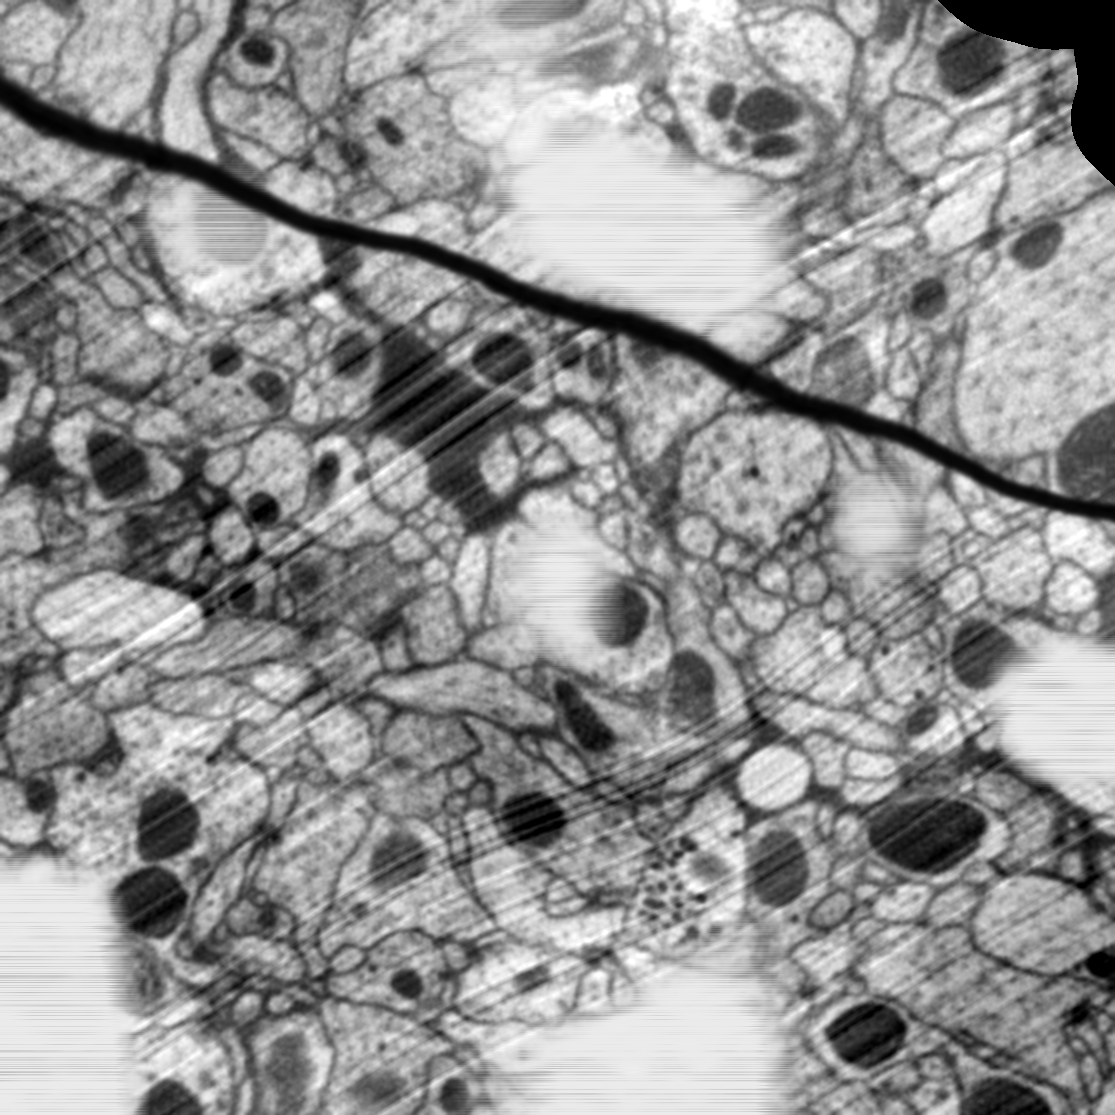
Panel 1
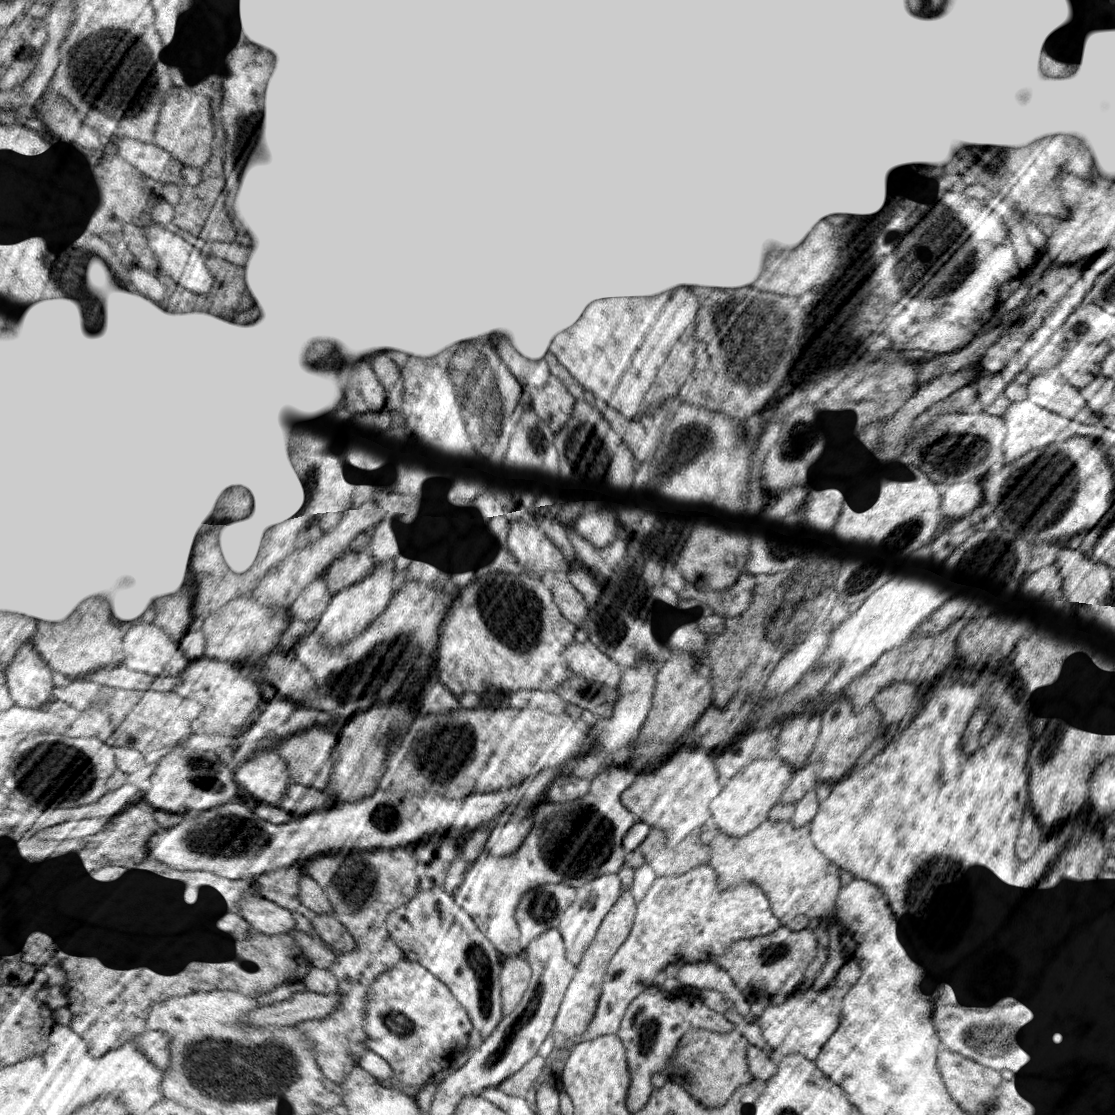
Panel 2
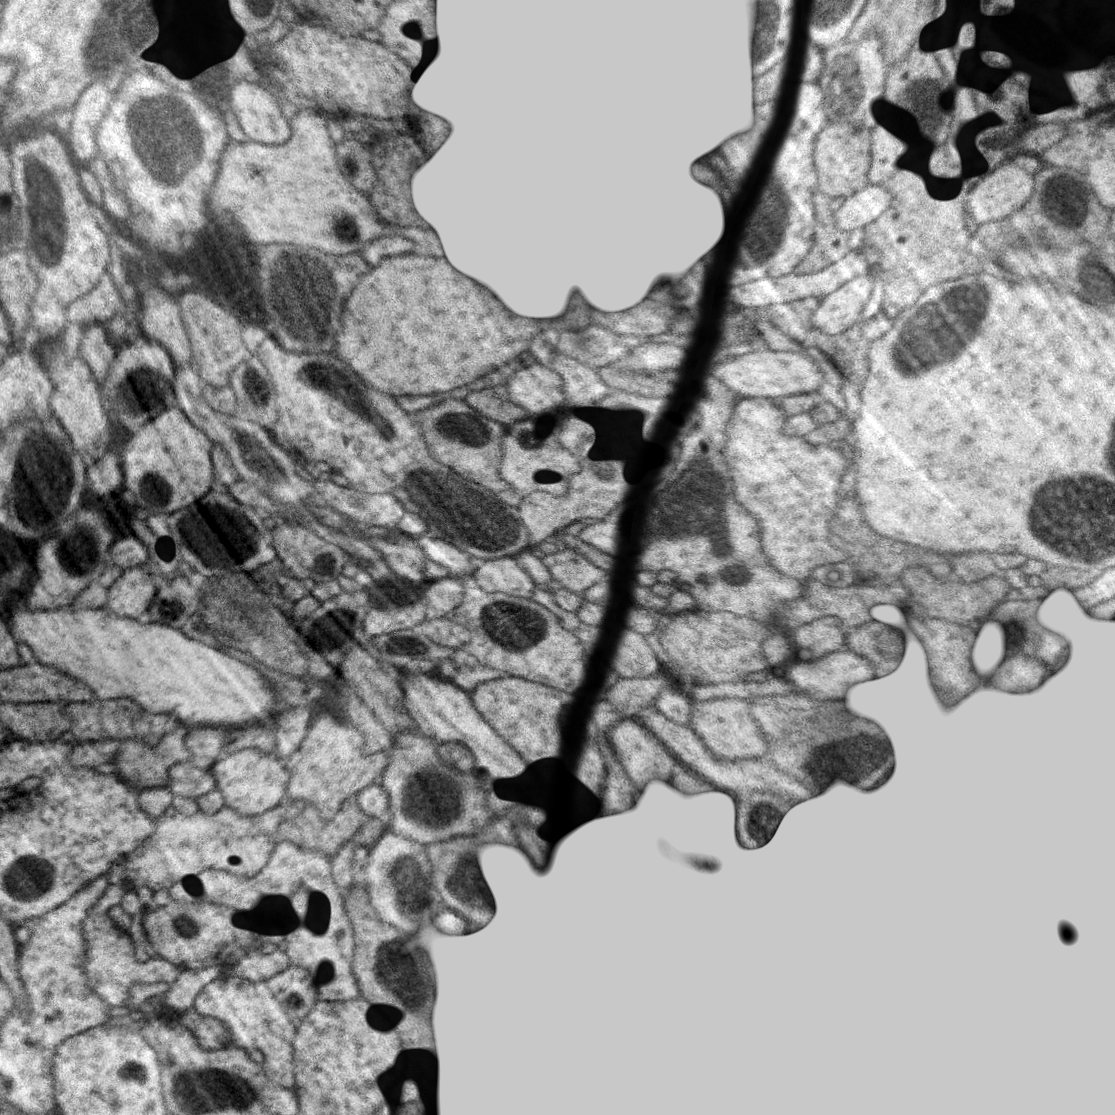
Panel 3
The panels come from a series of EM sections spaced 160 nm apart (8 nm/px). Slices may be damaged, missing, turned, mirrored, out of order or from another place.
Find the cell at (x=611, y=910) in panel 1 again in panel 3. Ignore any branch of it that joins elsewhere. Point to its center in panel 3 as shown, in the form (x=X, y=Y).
(x=395, y=871)

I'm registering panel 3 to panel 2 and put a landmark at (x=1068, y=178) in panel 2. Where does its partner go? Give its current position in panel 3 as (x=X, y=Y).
(x=42, y=27)

